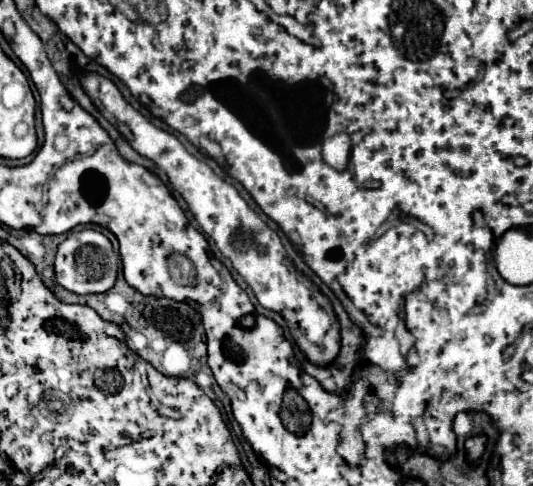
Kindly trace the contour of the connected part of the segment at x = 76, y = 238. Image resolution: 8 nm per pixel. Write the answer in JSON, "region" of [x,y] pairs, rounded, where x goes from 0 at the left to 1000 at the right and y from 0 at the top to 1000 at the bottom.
{"region":[[[154,471],[154,475],[131,479],[124,496],[109,504],[101,549],[105,549],[105,582],[116,586],[120,595],[146,607],[195,603],[210,595],[218,582],[221,525],[214,521],[210,500],[195,479],[176,471]]]}

